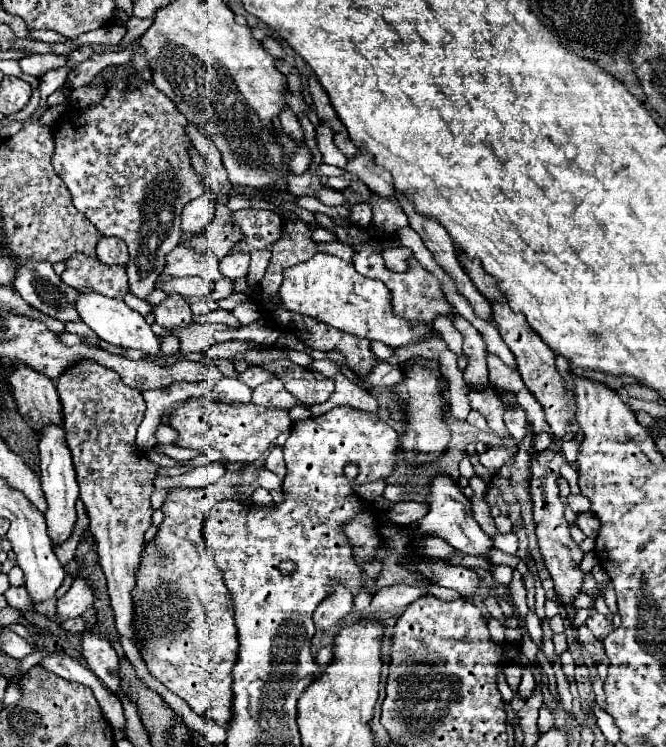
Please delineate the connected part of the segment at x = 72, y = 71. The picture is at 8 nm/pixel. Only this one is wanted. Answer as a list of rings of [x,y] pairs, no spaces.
[[[121,50],[121,52],[103,52],[103,54],[91,54],[85,62],[81,62],[79,66],[69,68],[67,78],[63,88],[73,90],[73,88],[81,88],[87,86],[99,70],[103,70],[105,66],[115,66],[115,64],[125,64],[131,60],[131,50]]]

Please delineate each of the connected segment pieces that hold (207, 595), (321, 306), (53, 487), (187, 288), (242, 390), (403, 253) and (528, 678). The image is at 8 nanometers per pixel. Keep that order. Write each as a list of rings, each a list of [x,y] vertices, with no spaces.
[[[225,470],[217,484],[205,488],[171,488],[161,506],[163,522],[151,542],[141,552],[133,594],[133,628],[137,630],[137,650],[155,676],[173,694],[183,698],[201,718],[209,718],[217,726],[229,728],[231,722],[231,670],[237,662],[237,628],[233,618],[233,602],[223,584],[223,574],[215,566],[215,558],[205,548],[201,530],[205,514],[213,504],[235,498],[243,502],[237,490],[237,472]]]
[[[315,254],[307,262],[285,268],[279,294],[285,310],[315,318],[317,322],[325,322],[359,338],[381,340],[391,348],[419,342],[431,332],[431,328],[425,324],[409,326],[407,320],[395,316],[391,312],[391,294],[385,284],[357,274],[351,262],[345,262],[337,256]]]
[[[45,426],[41,436],[39,436],[39,452],[41,452],[41,484],[43,484],[43,492],[47,498],[47,512],[45,512],[45,520],[47,520],[47,530],[49,530],[49,538],[55,546],[65,544],[71,538],[71,532],[75,528],[75,500],[79,498],[79,486],[77,486],[77,476],[73,470],[73,462],[71,462],[71,452],[65,444],[65,432],[61,426]]]
[[[173,278],[173,280],[159,280],[157,286],[159,290],[167,292],[167,294],[181,294],[185,298],[197,296],[197,298],[209,298],[213,292],[213,284],[205,284],[201,282],[201,278]]]
[[[223,378],[217,382],[215,390],[209,394],[217,404],[251,404],[251,388],[237,378]]]
[[[405,246],[401,248],[387,248],[383,250],[383,260],[385,260],[385,266],[393,272],[405,272],[409,268],[409,258],[413,256],[413,252]]]
[[[524,667],[521,668],[523,669],[523,673],[521,677],[521,686],[519,686],[519,694],[521,694],[523,700],[527,700],[527,698],[533,694],[533,690],[535,690],[535,678],[533,678],[531,670]]]

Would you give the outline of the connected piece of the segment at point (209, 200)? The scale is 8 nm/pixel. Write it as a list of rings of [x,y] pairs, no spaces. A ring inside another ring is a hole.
[[[204,192],[189,204],[185,204],[185,210],[181,214],[181,228],[187,234],[201,232],[215,216],[215,200],[211,192]]]

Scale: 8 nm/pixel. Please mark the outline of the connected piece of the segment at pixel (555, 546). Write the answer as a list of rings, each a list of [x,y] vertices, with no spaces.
[[[553,444],[547,452],[535,454],[531,460],[531,500],[533,500],[533,516],[537,524],[537,542],[541,556],[545,560],[545,566],[555,582],[555,592],[565,608],[565,612],[577,612],[571,608],[571,600],[577,592],[581,592],[583,584],[583,572],[579,570],[579,562],[583,558],[583,552],[579,546],[571,540],[569,534],[569,522],[563,516],[563,502],[559,500],[559,490],[557,490],[557,478],[559,478],[559,468],[565,462],[565,456],[561,452],[553,452],[557,444]]]

